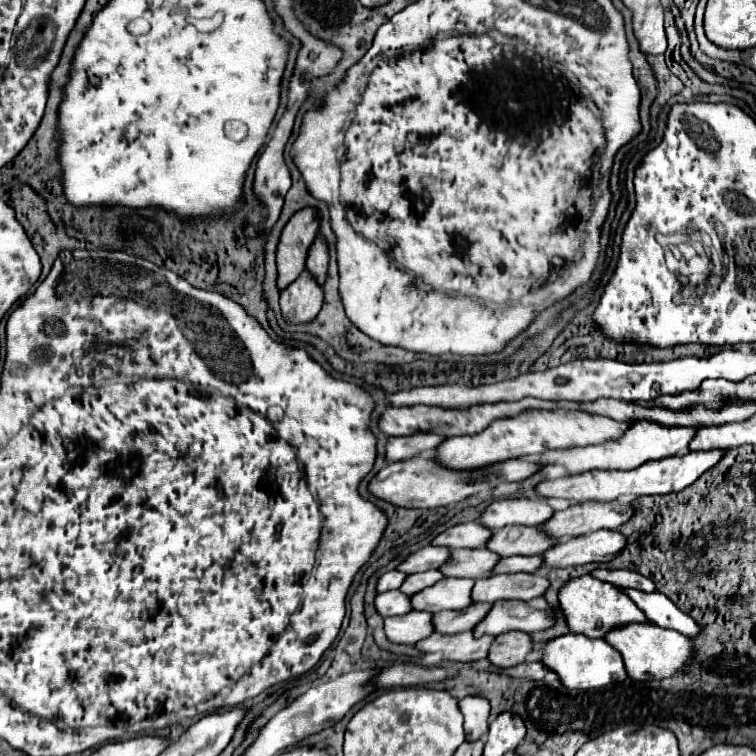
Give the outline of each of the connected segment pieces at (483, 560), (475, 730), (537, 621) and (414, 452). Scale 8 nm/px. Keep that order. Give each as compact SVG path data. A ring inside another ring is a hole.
M453 549L449 551L449 559L439 571L445 577L489 577L493 565L497 563L497 553L489 553L487 549Z
M479 695L463 697L459 701L459 709L465 715L465 739L479 741L489 727L489 701Z
M545 597L531 601L495 601L489 613L473 627L475 637L499 635L507 631L545 631L553 625L553 611Z
M415 433L407 437L395 437L395 439L389 437L385 445L385 461L393 463L393 461L417 457L419 453L435 449L441 441L443 437L437 437L435 433Z

